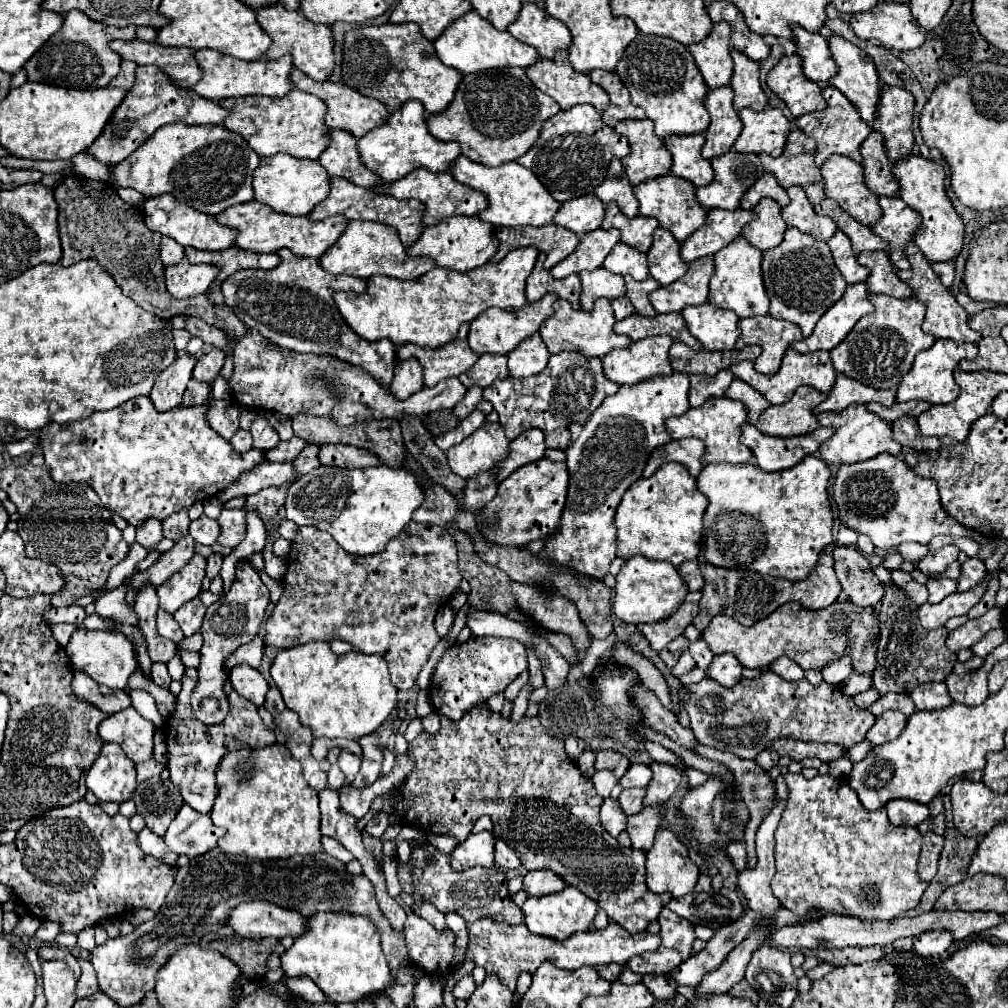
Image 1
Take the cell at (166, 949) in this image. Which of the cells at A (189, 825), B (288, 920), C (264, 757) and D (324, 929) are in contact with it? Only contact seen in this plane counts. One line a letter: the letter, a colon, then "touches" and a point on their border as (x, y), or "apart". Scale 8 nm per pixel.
A: touches (203, 853)
B: touches (267, 902)
C: touches (265, 859)
D: touches (373, 924)

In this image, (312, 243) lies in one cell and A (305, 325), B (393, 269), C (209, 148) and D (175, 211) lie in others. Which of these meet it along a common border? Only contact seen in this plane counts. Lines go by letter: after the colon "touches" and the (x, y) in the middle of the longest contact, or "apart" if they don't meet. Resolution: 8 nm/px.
A: touches (296, 254)
B: touches (335, 241)
C: touches (233, 205)
D: touches (228, 227)

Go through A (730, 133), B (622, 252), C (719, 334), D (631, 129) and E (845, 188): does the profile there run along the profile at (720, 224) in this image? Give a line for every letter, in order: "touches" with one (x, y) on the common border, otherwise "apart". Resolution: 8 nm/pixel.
A: apart
B: apart
C: apart
D: apart
E: apart

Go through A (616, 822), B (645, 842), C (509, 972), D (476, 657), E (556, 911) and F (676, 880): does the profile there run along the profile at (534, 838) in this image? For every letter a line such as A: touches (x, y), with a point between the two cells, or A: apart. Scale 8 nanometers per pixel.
A: touches (599, 822)
B: touches (639, 849)
C: touches (625, 929)
D: touches (469, 709)
E: touches (584, 894)
F: touches (645, 881)

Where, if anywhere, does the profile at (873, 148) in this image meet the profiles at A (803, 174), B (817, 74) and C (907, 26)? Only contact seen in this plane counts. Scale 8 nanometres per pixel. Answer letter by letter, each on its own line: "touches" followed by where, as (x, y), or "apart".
A: apart
B: apart
C: apart

